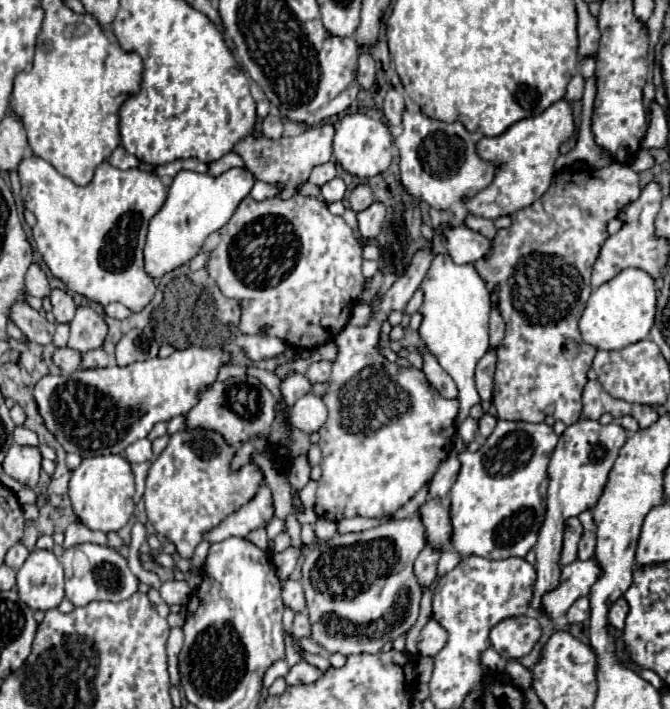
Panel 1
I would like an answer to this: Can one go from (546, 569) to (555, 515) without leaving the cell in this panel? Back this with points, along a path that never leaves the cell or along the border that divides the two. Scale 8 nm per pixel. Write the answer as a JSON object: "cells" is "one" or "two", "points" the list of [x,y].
{"cells":"one","points":[[547,545]]}

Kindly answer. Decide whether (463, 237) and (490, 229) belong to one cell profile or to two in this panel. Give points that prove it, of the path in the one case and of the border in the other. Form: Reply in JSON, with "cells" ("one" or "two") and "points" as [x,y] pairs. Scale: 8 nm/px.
{"cells":"two","points":[[464,224],[470,230],[483,234],[491,241]]}

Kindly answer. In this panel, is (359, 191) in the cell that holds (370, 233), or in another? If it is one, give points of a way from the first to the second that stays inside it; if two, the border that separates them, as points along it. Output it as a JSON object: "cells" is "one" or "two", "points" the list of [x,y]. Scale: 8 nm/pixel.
{"cells":"two","points":[[357,213],[362,212],[362,210],[366,210],[366,208],[369,208],[375,201]]}

